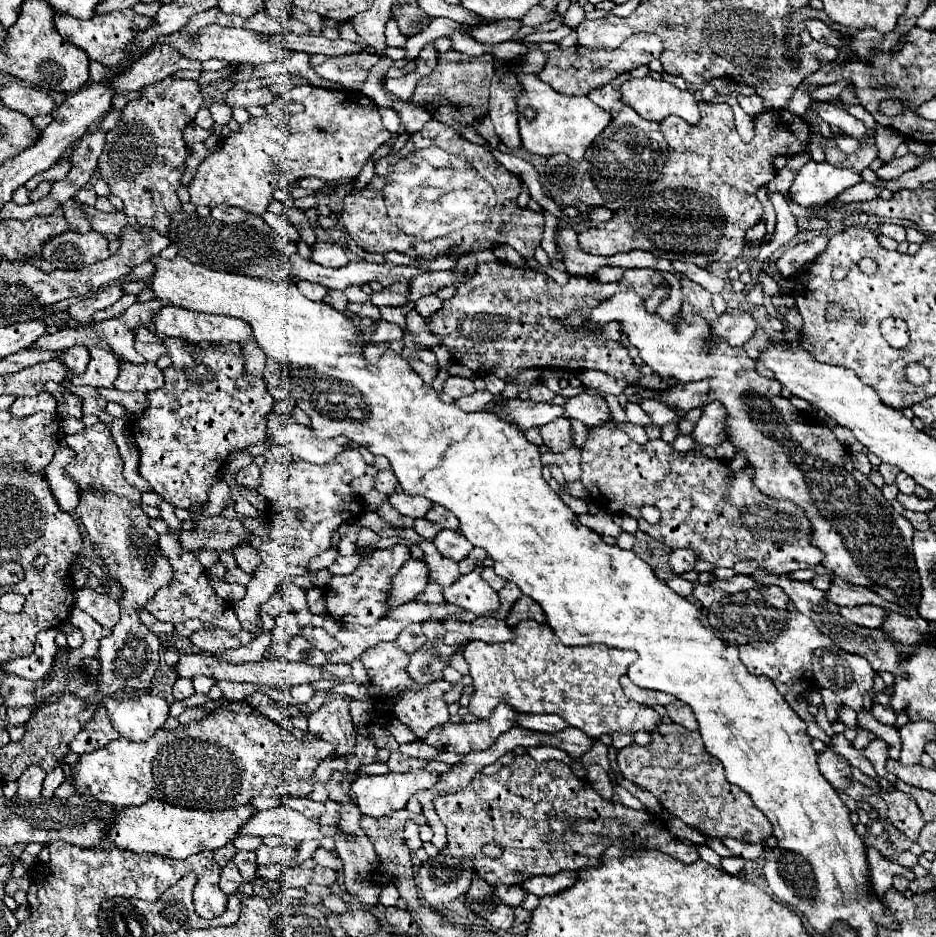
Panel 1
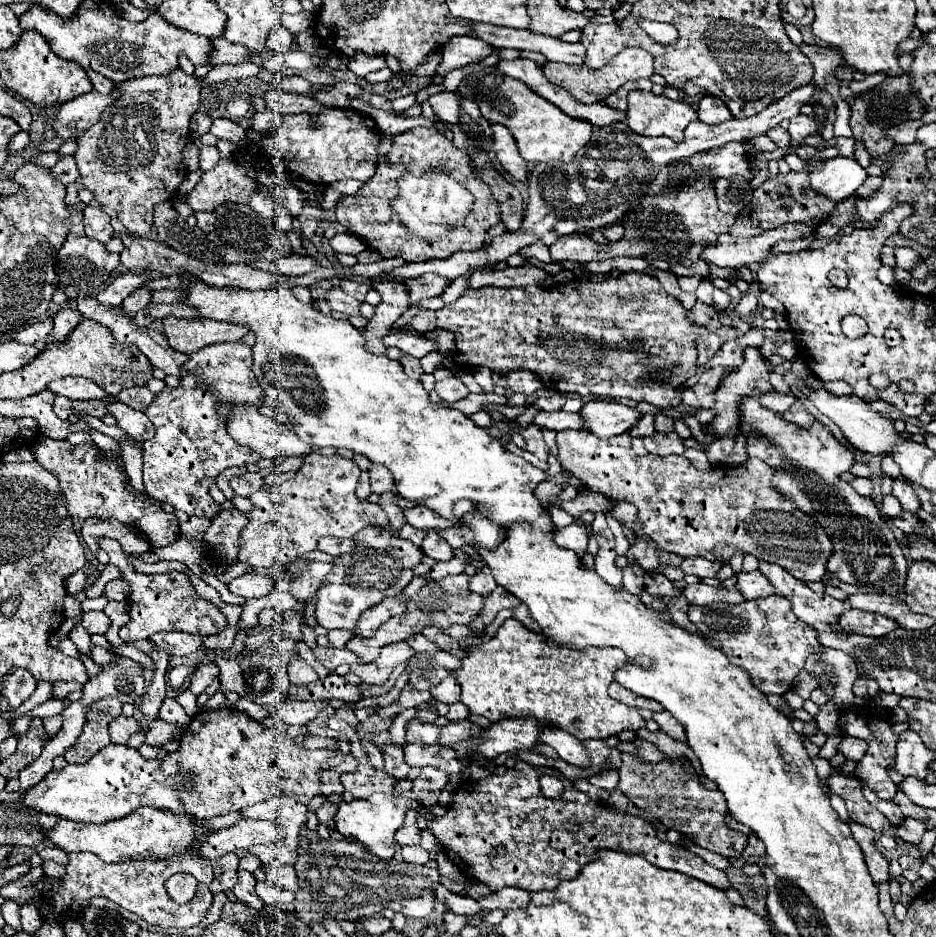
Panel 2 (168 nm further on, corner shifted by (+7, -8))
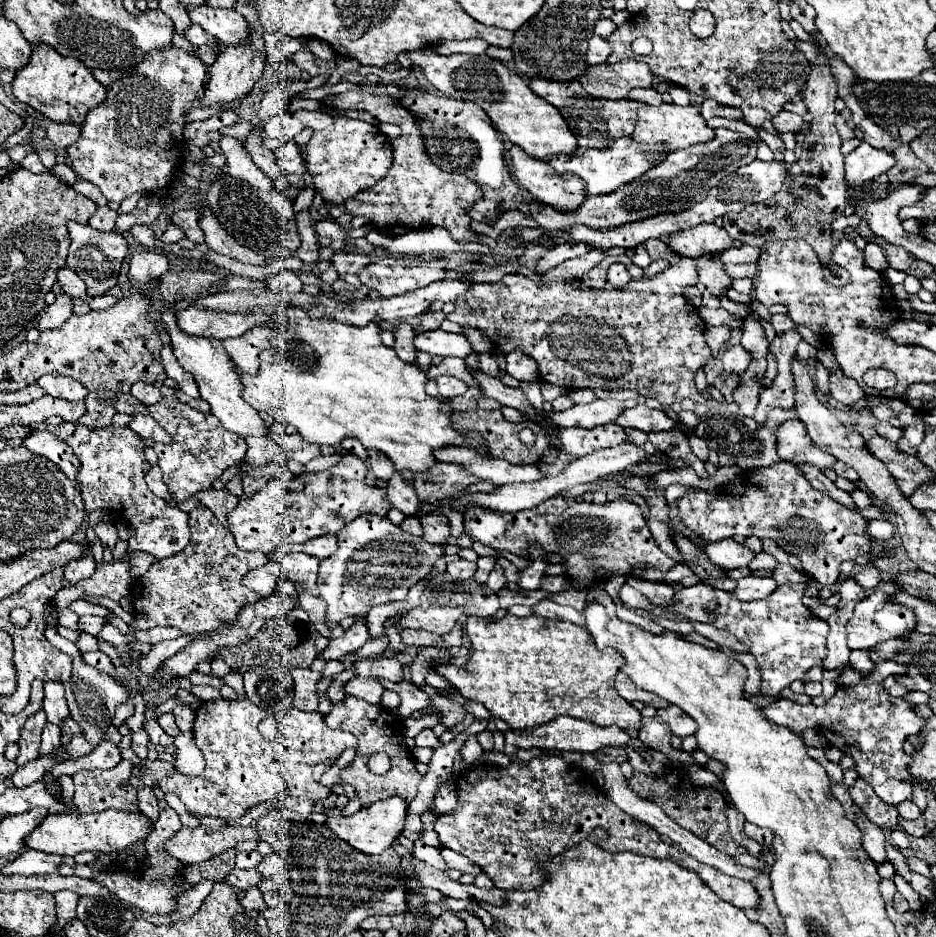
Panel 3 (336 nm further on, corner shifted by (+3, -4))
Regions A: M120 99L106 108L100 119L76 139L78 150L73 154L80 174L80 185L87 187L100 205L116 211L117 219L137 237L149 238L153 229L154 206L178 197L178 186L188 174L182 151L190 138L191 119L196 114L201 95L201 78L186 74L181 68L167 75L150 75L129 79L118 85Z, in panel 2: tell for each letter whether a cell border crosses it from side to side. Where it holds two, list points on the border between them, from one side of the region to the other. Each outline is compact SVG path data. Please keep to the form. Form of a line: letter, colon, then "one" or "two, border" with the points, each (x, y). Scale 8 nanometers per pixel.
A: one

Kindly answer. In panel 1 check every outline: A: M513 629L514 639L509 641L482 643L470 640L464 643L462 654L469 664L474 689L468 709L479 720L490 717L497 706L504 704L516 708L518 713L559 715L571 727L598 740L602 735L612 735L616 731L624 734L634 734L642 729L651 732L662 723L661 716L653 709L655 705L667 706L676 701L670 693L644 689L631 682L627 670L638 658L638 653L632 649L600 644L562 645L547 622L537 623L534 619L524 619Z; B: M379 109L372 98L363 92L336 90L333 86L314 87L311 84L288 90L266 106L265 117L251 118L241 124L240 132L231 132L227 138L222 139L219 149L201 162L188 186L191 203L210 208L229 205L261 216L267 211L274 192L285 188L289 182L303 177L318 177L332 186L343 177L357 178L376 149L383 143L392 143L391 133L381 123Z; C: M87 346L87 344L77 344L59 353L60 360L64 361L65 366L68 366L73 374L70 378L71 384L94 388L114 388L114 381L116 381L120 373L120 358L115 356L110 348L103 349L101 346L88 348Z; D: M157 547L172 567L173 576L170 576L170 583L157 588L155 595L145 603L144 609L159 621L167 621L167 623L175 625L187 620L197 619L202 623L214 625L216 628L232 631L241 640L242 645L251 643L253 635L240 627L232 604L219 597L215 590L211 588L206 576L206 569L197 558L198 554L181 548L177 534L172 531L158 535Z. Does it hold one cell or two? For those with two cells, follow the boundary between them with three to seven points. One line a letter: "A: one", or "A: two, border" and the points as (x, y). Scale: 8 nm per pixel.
A: two, border (626, 674), (619, 679), (619, 684), (624, 694), (631, 700), (652, 708)
B: one
C: two, border (89, 348), (89, 360), (86, 368), (83, 372), (73, 375)
D: one

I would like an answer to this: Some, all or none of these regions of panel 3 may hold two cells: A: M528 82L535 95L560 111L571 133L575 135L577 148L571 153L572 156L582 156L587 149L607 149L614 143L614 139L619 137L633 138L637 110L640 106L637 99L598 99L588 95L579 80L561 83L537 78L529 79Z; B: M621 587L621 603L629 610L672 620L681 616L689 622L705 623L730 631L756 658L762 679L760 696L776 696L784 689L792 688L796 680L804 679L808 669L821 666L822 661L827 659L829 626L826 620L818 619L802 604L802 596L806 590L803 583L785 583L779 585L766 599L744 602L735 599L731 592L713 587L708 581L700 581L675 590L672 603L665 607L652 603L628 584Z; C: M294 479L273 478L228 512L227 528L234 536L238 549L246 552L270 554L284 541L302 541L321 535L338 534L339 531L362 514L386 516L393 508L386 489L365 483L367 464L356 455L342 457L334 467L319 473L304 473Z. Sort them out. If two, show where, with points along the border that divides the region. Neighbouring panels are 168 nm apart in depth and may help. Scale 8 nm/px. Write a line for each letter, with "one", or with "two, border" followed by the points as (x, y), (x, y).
A: one
B: one
C: one

